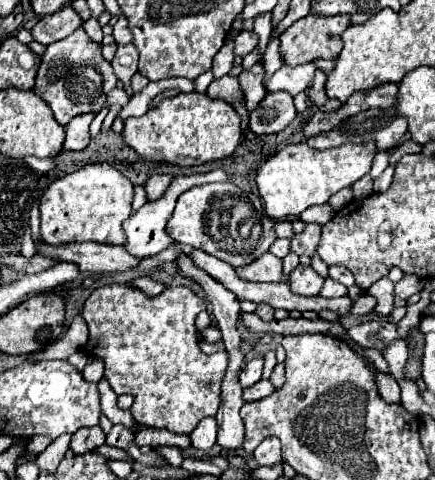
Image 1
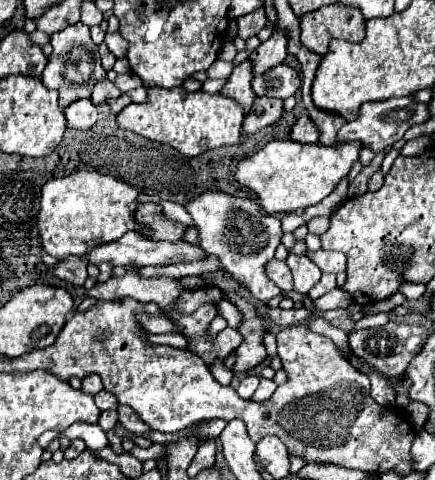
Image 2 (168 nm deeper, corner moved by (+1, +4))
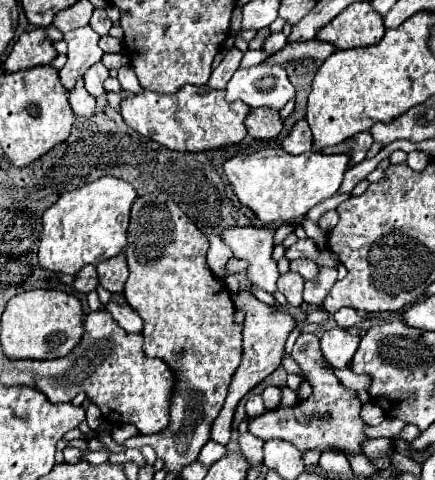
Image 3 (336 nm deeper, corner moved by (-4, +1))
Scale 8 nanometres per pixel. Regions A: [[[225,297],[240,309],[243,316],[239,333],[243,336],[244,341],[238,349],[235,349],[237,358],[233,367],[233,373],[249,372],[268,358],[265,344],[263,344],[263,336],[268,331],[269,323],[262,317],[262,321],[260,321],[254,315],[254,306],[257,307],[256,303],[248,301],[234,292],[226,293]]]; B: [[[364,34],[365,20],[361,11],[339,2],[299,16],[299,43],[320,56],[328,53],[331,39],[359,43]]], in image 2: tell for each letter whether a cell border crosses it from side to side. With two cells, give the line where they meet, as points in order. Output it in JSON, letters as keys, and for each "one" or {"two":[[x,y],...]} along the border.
{"A":"one","B":"one"}

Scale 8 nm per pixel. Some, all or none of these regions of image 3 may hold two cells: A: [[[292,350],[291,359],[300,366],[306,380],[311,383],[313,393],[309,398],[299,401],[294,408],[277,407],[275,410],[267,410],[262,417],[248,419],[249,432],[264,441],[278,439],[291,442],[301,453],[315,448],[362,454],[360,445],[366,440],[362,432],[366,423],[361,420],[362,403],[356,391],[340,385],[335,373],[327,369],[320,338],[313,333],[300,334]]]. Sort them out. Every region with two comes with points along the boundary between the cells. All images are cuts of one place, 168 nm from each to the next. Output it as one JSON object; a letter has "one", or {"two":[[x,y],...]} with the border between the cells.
{"A":"one"}

